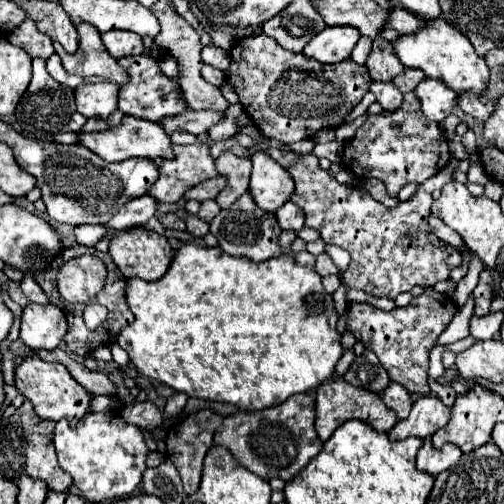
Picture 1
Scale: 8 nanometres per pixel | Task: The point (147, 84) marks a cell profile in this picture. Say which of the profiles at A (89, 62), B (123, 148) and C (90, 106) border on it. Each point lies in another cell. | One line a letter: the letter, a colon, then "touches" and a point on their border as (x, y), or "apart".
A: touches (124, 71)
B: touches (141, 118)
C: touches (117, 97)

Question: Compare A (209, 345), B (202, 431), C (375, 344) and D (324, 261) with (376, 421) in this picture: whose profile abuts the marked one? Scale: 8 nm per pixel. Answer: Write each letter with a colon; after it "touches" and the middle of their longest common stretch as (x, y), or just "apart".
A: touches (321, 383)
B: touches (314, 419)
C: apart
D: apart

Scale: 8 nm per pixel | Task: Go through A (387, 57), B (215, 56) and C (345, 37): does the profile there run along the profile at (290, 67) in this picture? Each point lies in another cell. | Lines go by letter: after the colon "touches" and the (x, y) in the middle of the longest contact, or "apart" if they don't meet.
A: touches (367, 72)
B: touches (229, 61)
C: touches (323, 62)

